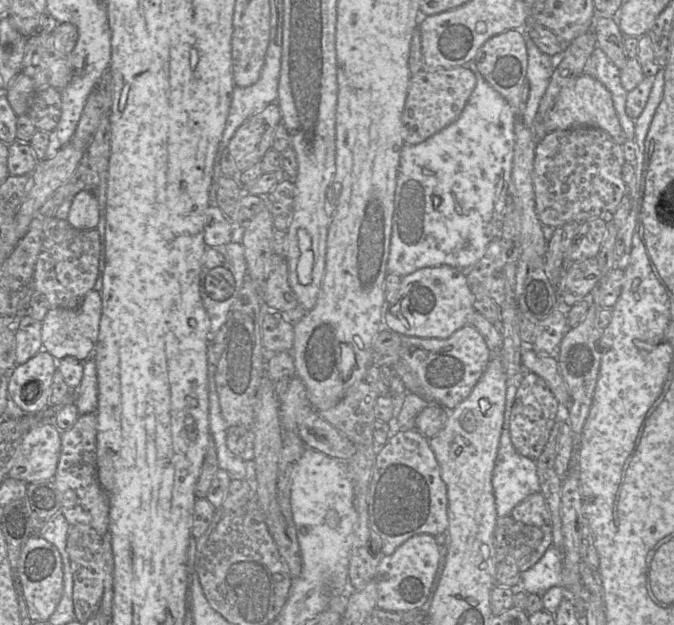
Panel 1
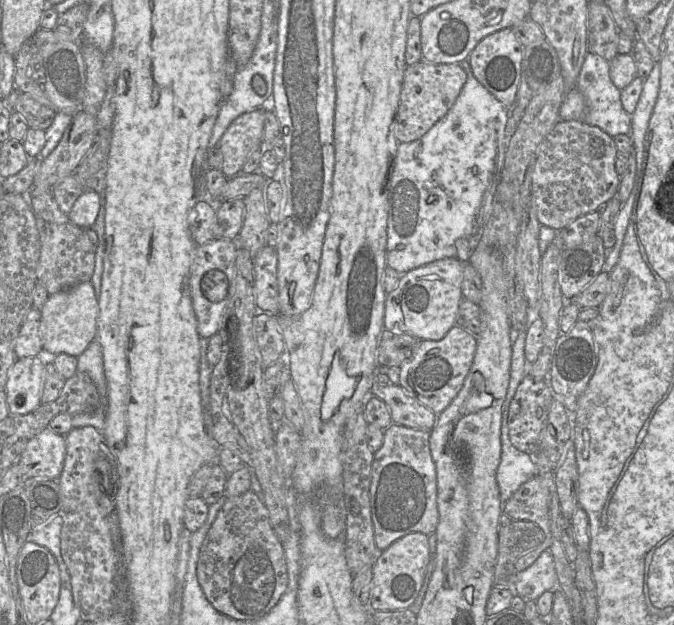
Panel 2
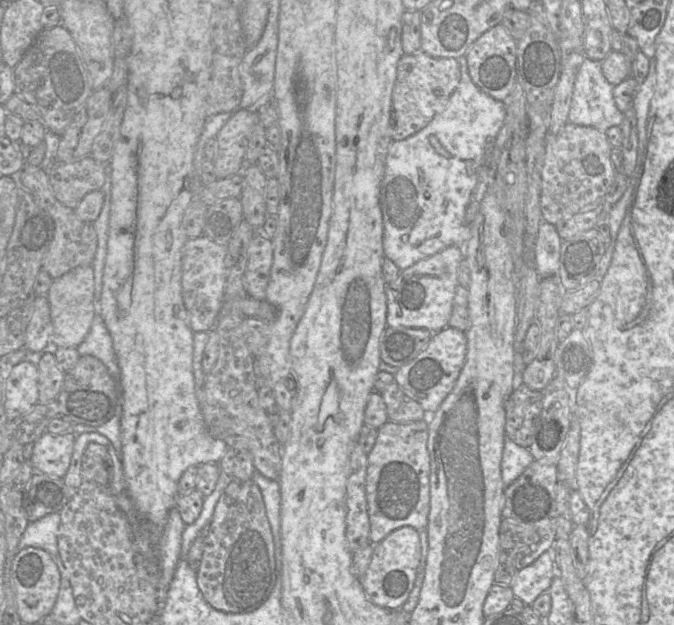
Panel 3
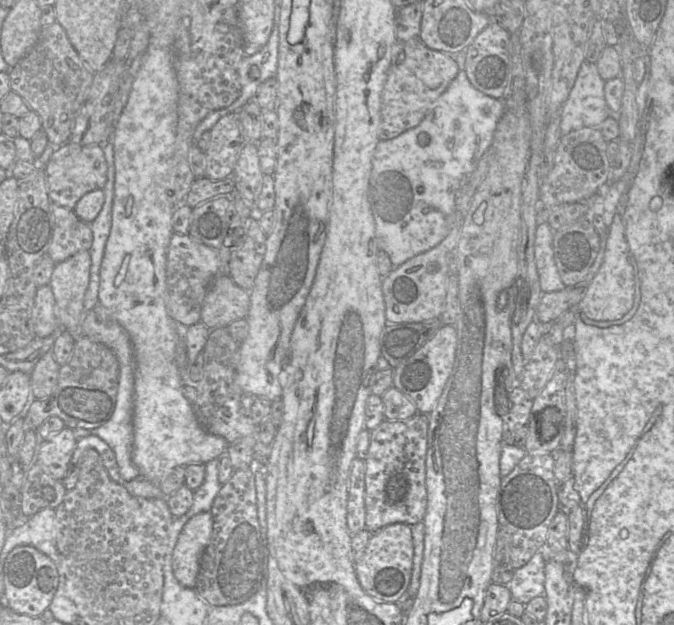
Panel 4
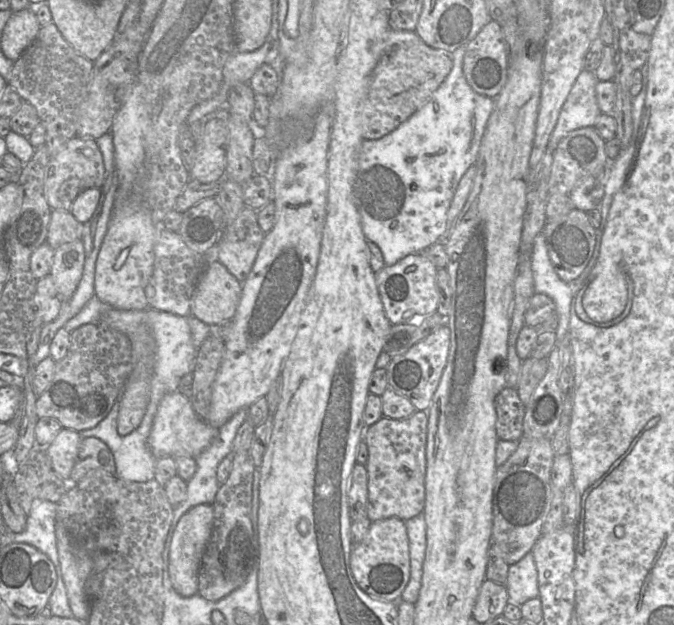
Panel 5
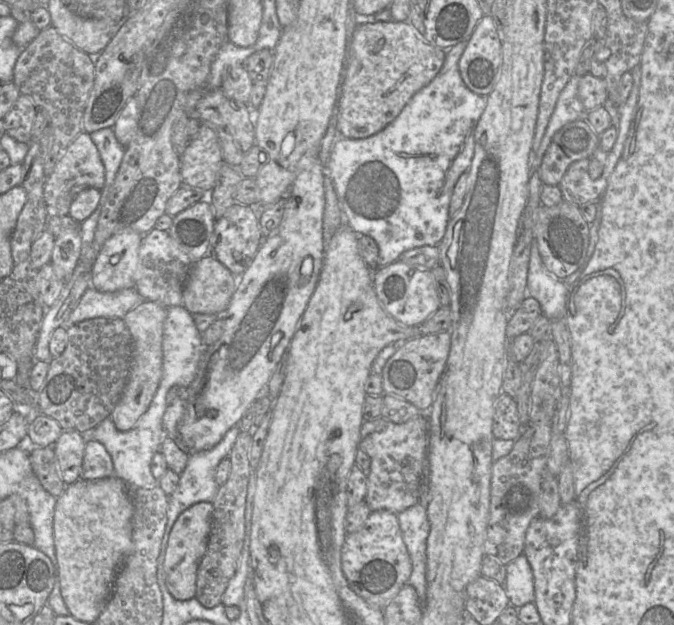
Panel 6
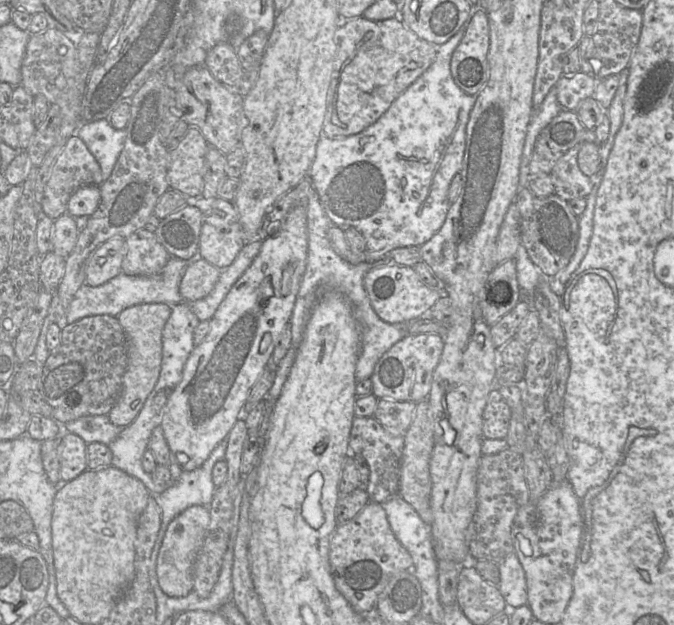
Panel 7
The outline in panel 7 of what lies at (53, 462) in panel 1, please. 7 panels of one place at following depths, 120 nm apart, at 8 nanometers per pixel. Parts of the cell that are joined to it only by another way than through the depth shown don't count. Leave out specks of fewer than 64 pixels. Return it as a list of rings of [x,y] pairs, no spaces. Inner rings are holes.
[[[62,432],[59,437],[61,481],[68,482],[87,469],[87,443],[78,435]]]

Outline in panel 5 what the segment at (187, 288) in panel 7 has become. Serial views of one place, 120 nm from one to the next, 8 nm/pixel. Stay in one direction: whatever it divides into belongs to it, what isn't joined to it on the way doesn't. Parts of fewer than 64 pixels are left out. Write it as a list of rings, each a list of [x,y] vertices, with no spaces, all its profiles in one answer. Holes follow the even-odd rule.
[[[213,258],[197,284],[191,314],[210,326],[228,322],[235,316],[241,293],[242,283]]]

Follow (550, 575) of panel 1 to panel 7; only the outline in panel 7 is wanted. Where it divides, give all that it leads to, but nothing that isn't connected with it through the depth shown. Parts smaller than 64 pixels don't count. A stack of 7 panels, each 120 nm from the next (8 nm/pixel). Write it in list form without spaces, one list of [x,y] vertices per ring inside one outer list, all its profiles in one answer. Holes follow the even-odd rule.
[[[516,553],[509,554],[497,565],[500,571],[498,589],[505,600],[507,609],[526,605],[528,602],[526,577]]]

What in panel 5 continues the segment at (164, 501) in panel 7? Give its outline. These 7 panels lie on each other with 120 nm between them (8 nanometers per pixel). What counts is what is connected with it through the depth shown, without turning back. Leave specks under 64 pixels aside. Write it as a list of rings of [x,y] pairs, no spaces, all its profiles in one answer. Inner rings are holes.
[[[242,409],[236,412],[220,429],[217,437],[213,440],[213,442],[204,449],[201,453],[199,453],[196,457],[197,469],[194,473],[193,477],[187,482],[187,497],[184,501],[182,501],[178,506],[174,507],[173,520],[171,523],[170,530],[168,532],[165,547],[166,545],[171,545],[172,537],[176,526],[180,520],[180,518],[191,508],[197,506],[199,504],[210,504],[214,502],[215,496],[219,490],[220,484],[217,480],[217,468],[220,462],[226,456],[232,456],[233,453],[233,441],[237,434],[240,426],[245,422],[248,418],[247,409]]]

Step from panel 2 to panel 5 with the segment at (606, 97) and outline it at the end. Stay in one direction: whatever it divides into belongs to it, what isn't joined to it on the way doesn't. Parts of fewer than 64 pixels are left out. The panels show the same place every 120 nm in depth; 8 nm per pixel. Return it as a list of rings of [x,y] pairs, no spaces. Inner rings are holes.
[[[583,69],[570,90],[550,136],[547,149],[554,151],[571,131],[594,127],[602,113],[596,98],[598,79],[594,72]]]

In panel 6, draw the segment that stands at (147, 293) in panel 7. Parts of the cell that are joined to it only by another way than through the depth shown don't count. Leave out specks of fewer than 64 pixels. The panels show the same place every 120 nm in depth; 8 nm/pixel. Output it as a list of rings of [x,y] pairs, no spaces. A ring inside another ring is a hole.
[[[90,286],[65,322],[64,328],[93,318],[120,318],[146,301],[136,290],[127,288],[114,292],[100,292]]]

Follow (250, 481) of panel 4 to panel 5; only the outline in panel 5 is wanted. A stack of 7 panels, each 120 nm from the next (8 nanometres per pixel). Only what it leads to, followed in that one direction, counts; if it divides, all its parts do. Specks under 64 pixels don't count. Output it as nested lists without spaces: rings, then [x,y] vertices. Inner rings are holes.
[[[232,453],[232,469],[215,496],[212,531],[202,554],[198,572],[198,594],[216,602],[241,587],[259,564],[259,542],[254,538],[252,486],[255,466],[249,453]]]

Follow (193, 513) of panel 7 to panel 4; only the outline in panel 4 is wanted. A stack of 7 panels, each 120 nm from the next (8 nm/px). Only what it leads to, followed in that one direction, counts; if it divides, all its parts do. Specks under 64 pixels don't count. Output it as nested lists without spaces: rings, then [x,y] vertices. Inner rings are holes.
[[[201,512],[191,517],[179,534],[172,554],[172,569],[182,586],[195,588],[200,561],[212,531],[211,512]]]

